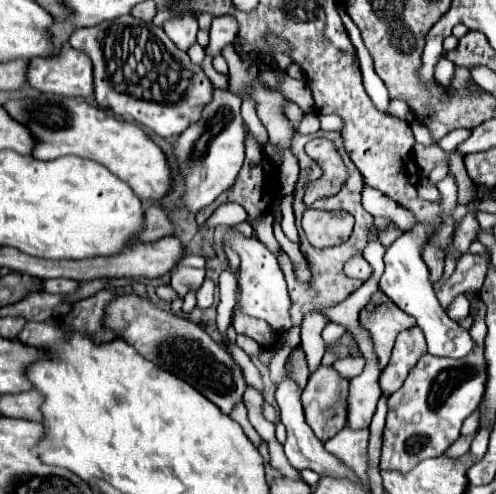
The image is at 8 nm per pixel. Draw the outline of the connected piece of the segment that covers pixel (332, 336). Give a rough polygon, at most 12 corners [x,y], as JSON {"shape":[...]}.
{"shape":[[330,322],[322,330],[326,346],[336,344],[344,326]]}

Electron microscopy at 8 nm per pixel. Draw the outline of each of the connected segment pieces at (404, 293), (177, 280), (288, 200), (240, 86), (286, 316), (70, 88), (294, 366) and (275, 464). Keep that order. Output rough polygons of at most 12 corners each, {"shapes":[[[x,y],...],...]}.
{"shapes":[[[428,228],[396,238],[380,290],[424,330],[432,356],[462,358],[474,342],[440,310],[422,246]],[[178,266],[170,274],[170,286],[178,296],[198,290],[204,270]],[[294,192],[284,196],[282,230],[290,240],[298,242],[292,202]],[[234,44],[224,46],[222,56],[230,68],[230,90],[244,94],[258,66],[236,54]],[[232,226],[216,246],[240,256],[238,310],[286,332],[290,296],[276,256]],[[70,46],[32,58],[28,82],[46,94],[90,98],[90,58]],[[304,350],[290,352],[292,376],[304,388],[310,376]],[[270,442],[270,464],[284,476],[298,472],[288,464],[282,444]]]}

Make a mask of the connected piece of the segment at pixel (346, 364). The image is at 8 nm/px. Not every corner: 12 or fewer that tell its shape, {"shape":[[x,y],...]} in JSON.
{"shape":[[342,358],[332,366],[344,378],[362,372],[364,358]]}

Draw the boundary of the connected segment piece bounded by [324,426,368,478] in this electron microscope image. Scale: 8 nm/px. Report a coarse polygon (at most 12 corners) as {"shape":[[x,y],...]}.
{"shape":[[344,428],[326,450],[366,476],[368,430]]}

